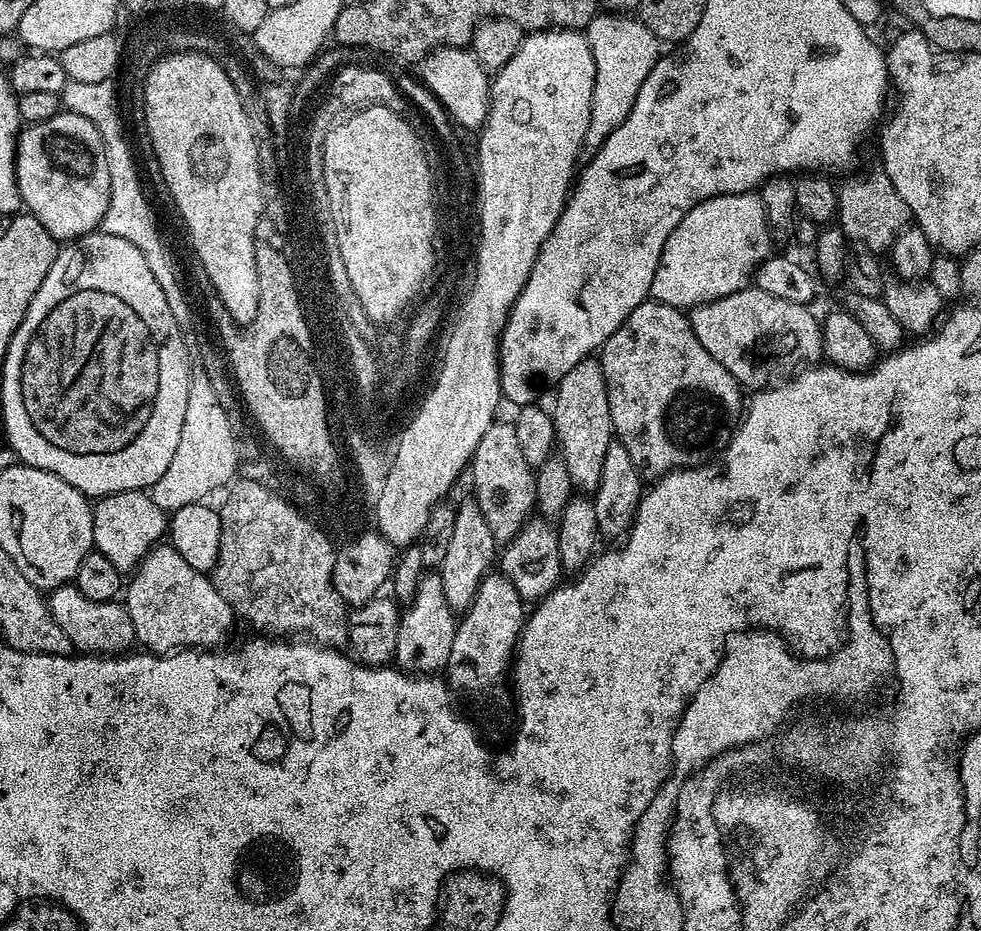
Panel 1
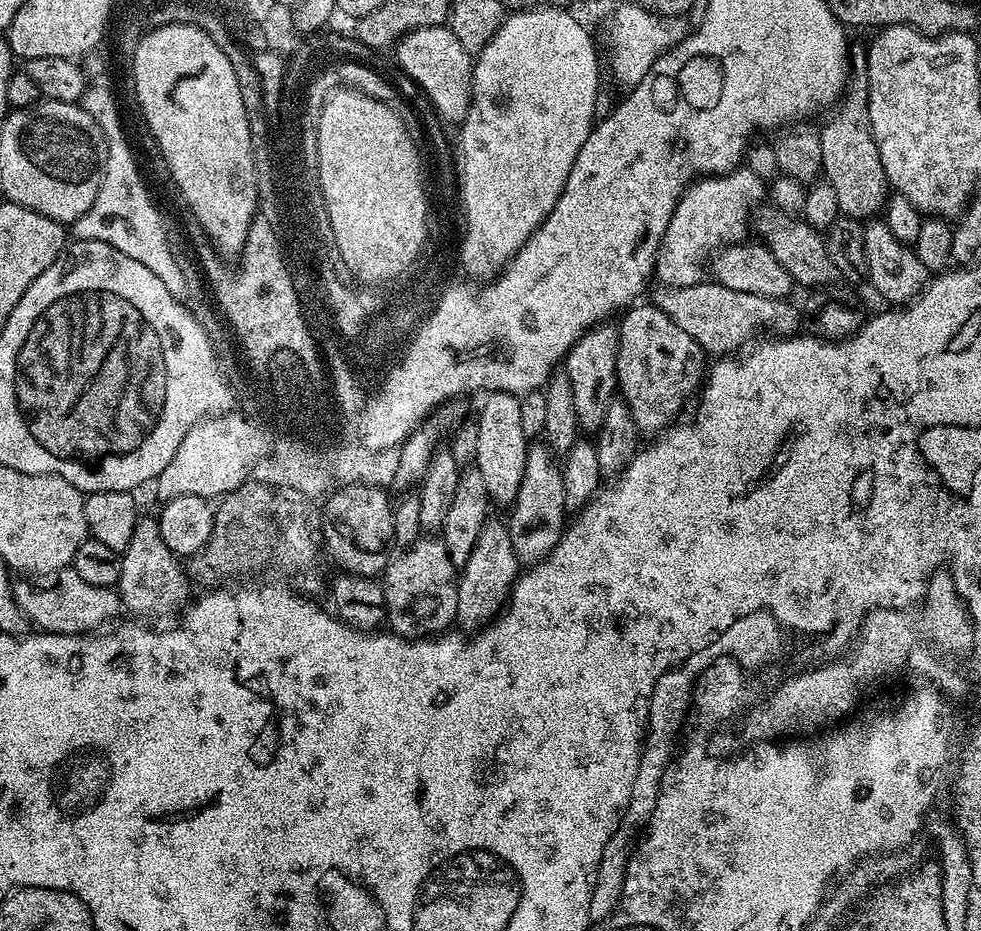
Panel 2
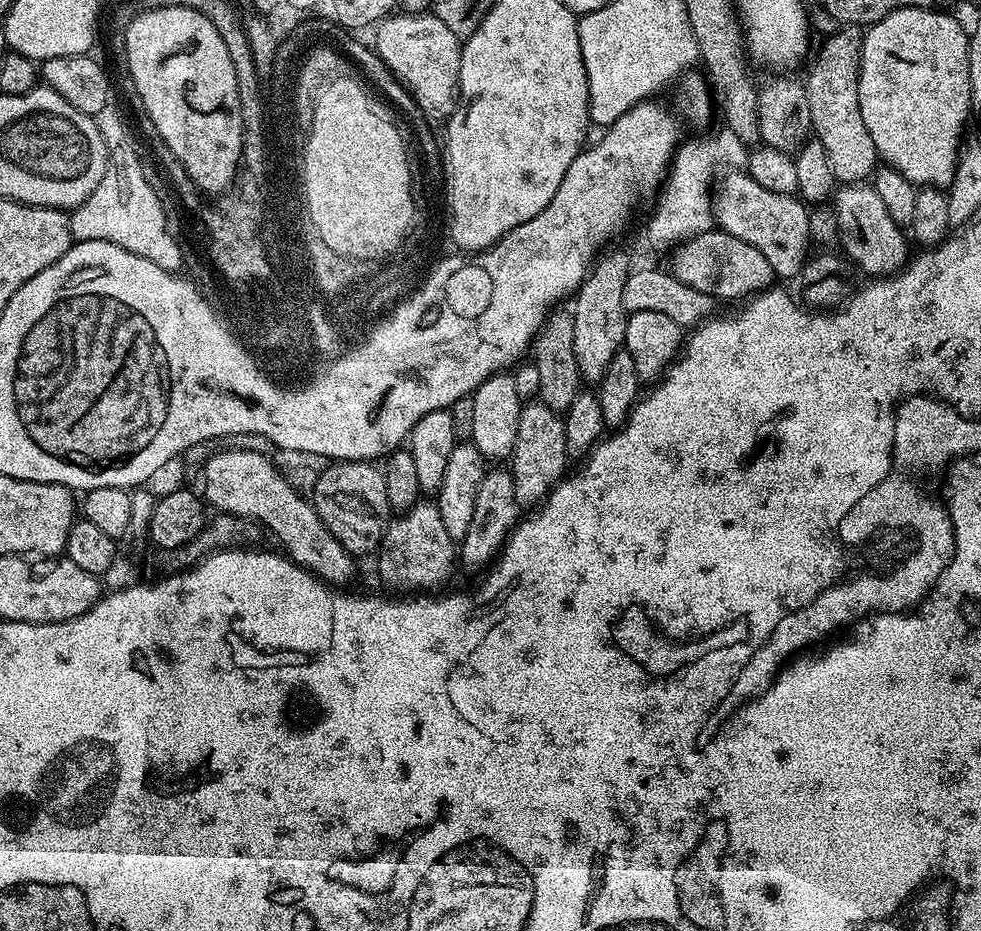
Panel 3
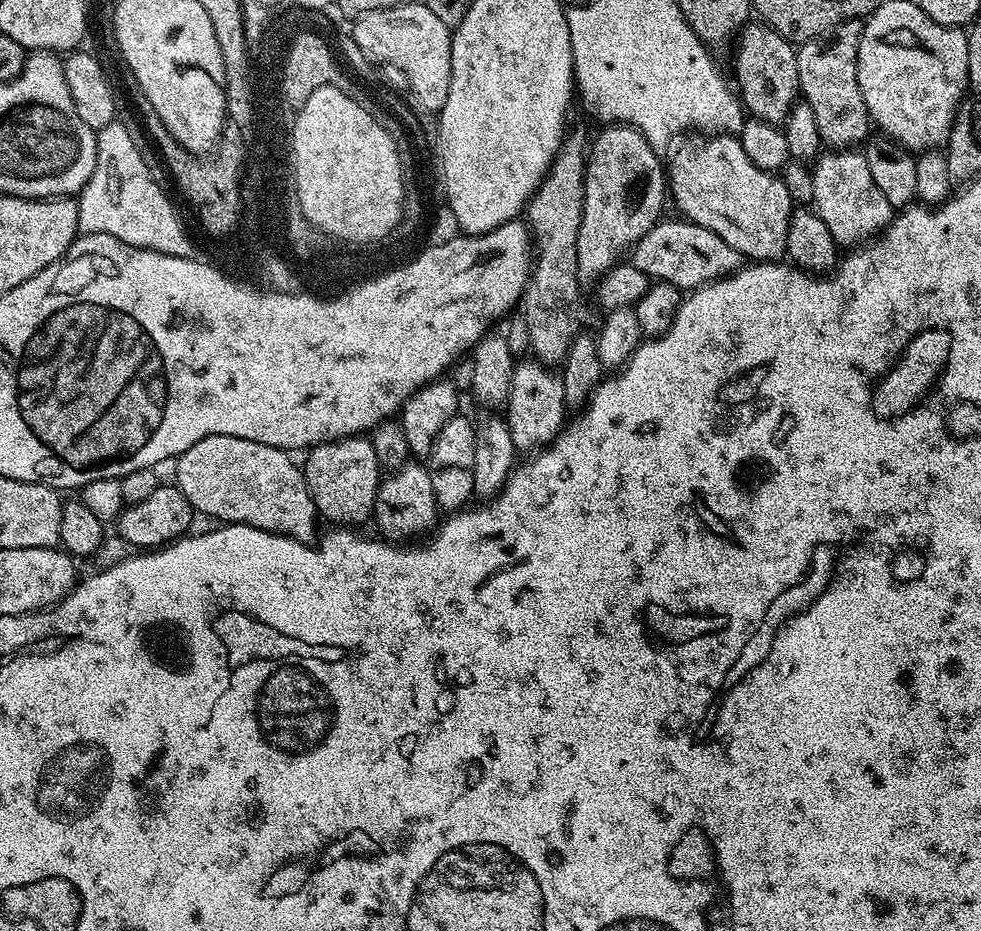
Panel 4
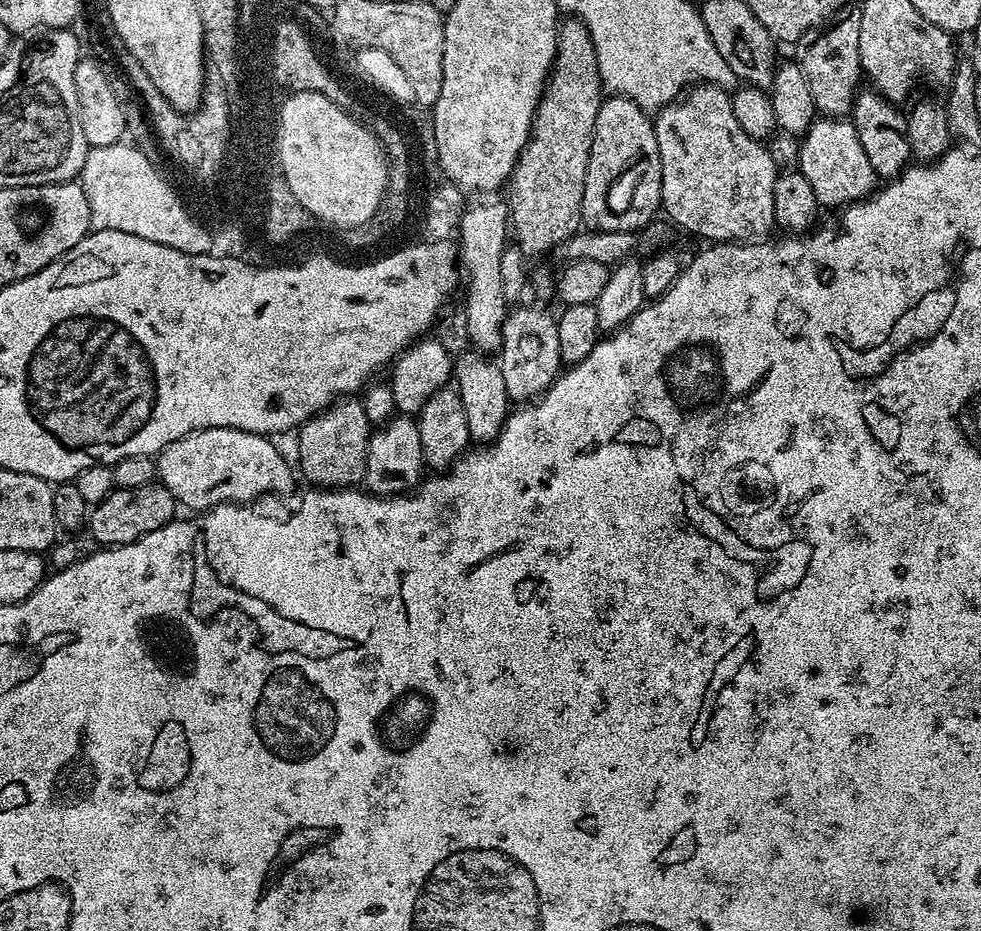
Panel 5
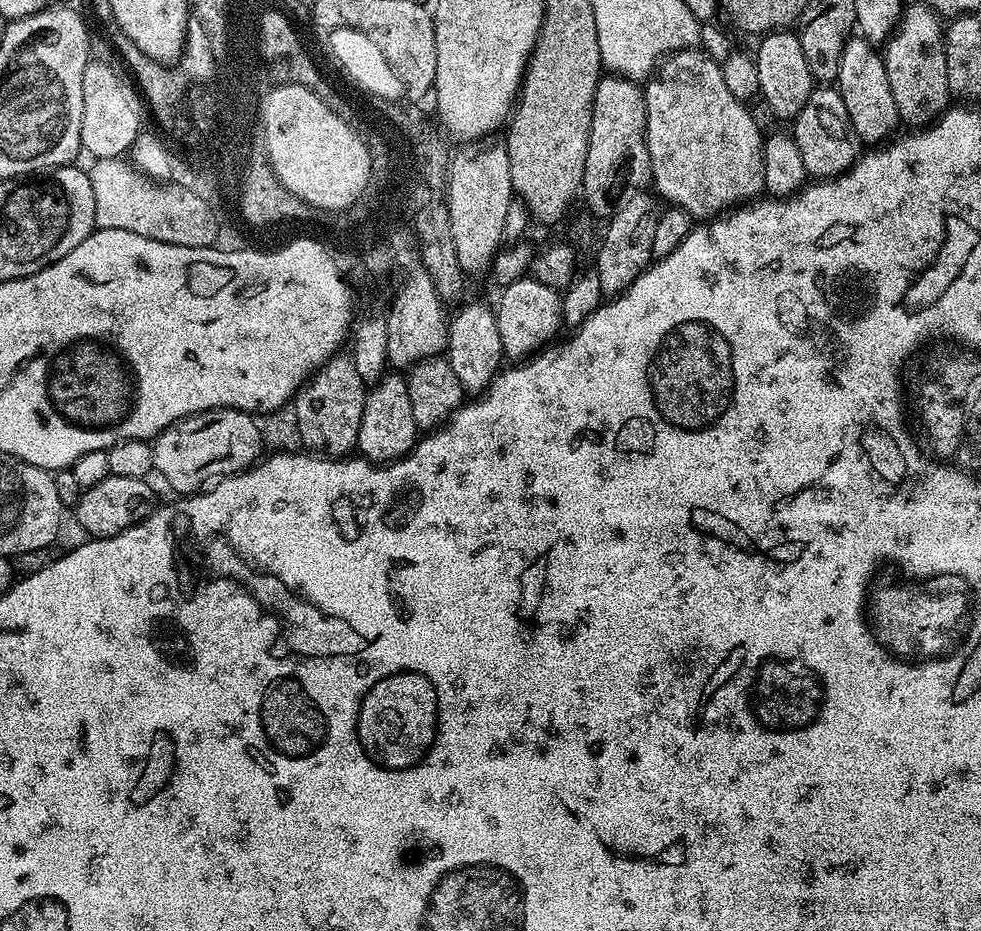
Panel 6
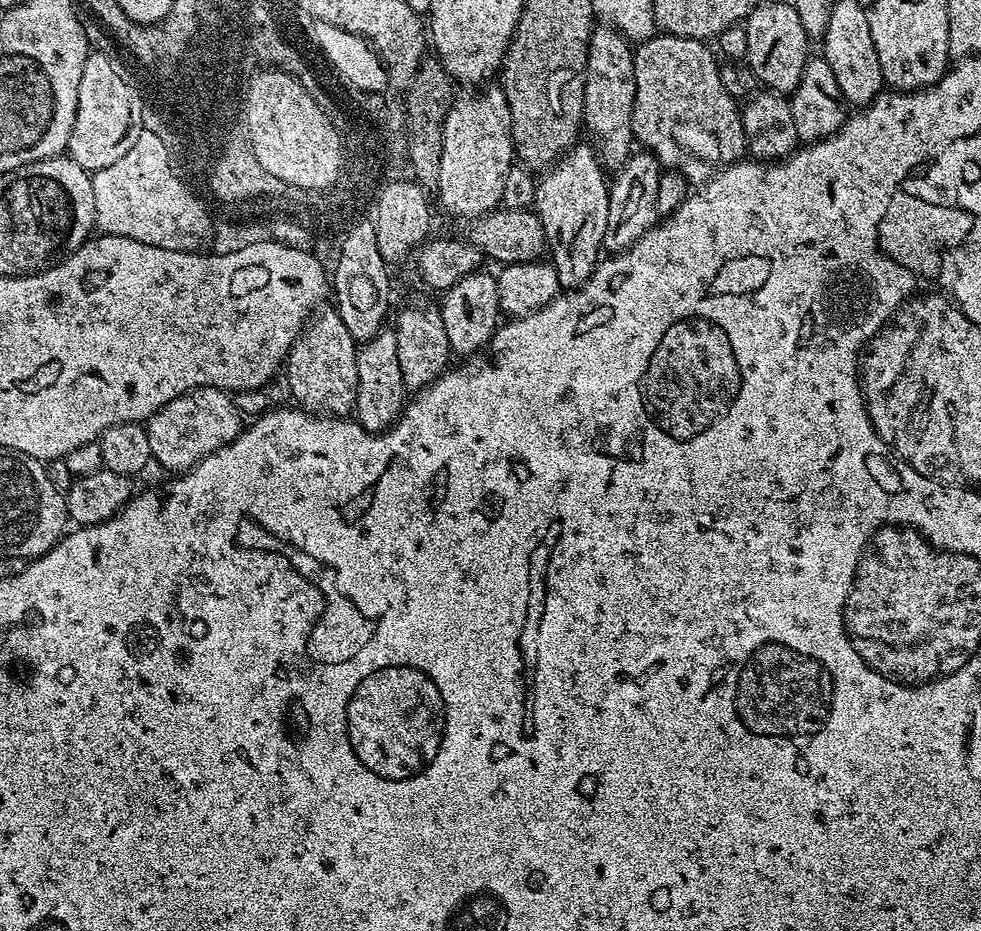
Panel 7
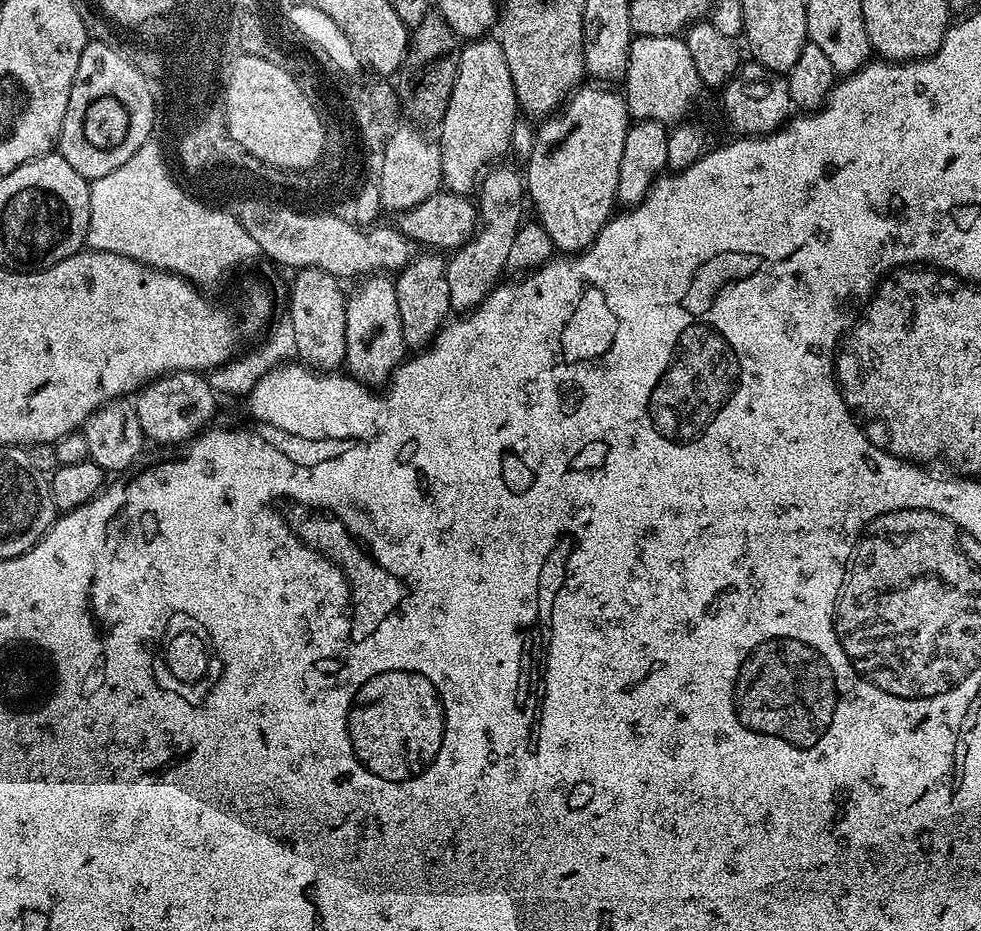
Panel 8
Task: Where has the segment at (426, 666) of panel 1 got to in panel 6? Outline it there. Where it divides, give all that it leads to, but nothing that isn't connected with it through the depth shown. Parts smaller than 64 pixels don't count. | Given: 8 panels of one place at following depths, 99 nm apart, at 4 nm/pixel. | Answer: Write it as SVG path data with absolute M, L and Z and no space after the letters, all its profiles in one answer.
M389 371L377 384L367 389L366 406L362 410L362 426L358 426L356 448L359 455L373 464L390 464L407 456L416 445L418 429L414 410L410 407L408 381L399 371Z

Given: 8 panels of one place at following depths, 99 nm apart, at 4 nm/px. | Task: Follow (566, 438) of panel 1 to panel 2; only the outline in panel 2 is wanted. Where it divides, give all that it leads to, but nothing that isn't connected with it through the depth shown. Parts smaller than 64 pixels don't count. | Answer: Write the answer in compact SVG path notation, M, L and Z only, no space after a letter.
M605 322L589 328L588 333L578 342L562 361L562 371L570 378L570 391L574 393L574 414L578 418L581 429L585 433L595 434L602 426L602 418L606 418L606 410L618 392L616 371L618 370L618 346L620 345L620 329L615 323Z

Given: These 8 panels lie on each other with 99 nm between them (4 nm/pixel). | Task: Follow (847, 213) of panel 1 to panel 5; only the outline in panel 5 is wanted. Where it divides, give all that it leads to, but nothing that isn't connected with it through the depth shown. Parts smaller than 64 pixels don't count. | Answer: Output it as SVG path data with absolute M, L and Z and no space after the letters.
M849 6L837 12L831 20L806 30L806 34L802 34L802 38L794 45L795 59L802 74L806 74L810 94L814 94L814 106L821 117L844 118L852 111L852 103L862 84L858 30L862 30L859 7Z

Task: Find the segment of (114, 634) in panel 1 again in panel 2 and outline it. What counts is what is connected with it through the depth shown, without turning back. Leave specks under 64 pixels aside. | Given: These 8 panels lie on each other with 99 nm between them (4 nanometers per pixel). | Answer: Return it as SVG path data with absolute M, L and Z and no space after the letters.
M73 566L54 570L50 574L33 576L31 578L20 578L13 583L12 593L16 595L16 605L24 612L24 616L37 629L53 632L59 636L83 636L97 631L107 620L115 618L122 612L120 593L115 587L104 587L102 585L91 585L78 574Z

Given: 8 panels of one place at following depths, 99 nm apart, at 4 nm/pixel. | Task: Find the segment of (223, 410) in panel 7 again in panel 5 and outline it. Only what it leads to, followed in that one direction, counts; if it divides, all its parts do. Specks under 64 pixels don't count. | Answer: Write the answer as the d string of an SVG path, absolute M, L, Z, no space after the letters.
M207 428L206 430L198 430L197 432L191 432L186 438L181 440L175 440L170 442L170 446L166 446L158 454L156 460L156 471L158 473L159 483L164 485L166 490L170 490L170 494L181 505L184 504L188 508L196 508L192 510L207 510L210 508L216 508L220 504L248 504L249 502L256 502L263 492L288 492L292 488L292 472L294 476L294 468L288 465L288 460L271 444L271 439L268 436L259 436L253 432L247 432L246 430L234 430L233 428Z

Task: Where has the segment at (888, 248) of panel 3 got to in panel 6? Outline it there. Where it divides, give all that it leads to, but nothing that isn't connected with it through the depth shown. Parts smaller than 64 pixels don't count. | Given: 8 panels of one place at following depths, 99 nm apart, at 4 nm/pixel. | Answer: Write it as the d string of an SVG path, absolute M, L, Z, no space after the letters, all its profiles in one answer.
M835 86L813 87L810 98L806 98L806 106L797 114L790 131L798 142L798 151L802 154L802 166L806 166L809 177L835 178L847 172L862 155L862 142L856 137L856 131L846 114L846 102L842 102L840 90Z

